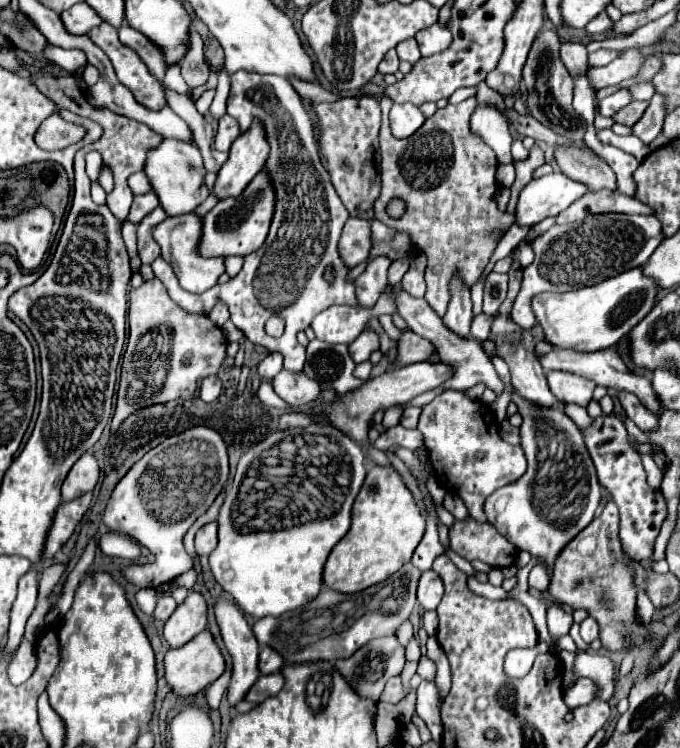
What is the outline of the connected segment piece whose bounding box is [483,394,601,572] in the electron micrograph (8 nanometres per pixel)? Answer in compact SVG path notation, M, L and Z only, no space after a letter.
M515 394L511 400L519 406L523 416L521 446L529 468L517 482L495 490L485 500L483 510L489 524L493 524L501 536L505 536L517 550L525 550L531 558L537 558L537 564L545 566L547 572L553 572L561 548L565 548L565 544L595 518L601 486L579 428L561 408L537 408Z

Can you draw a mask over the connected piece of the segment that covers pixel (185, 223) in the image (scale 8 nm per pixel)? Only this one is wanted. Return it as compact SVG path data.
M183 214L183 216L169 216L157 228L153 228L153 238L161 246L161 252L169 252L169 264L179 280L179 286L191 294L203 294L205 290L213 288L219 276L225 272L225 258L205 258L197 254L197 242L201 242L201 216L197 214Z

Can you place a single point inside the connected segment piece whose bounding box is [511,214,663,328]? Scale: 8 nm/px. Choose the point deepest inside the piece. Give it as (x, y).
(573, 256)

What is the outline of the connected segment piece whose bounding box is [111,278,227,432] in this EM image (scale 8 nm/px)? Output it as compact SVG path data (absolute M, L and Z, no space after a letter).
M157 278L145 282L141 288L133 288L129 294L129 342L123 354L121 386L111 432L145 406L165 404L169 400L197 400L201 380L221 370L225 348L227 340L223 332L207 316L187 314L179 308Z

